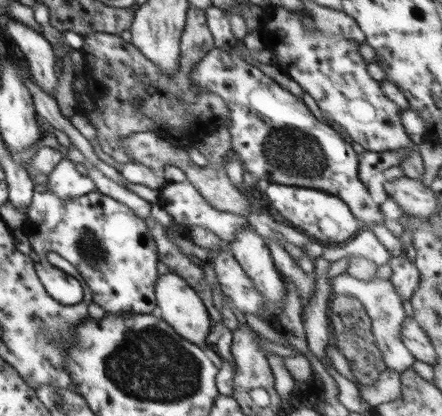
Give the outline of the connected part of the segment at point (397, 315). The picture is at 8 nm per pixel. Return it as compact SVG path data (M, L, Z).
M346 272L331 280L332 295L348 294L358 298L362 302L365 312L371 321L371 334L373 335L375 344L381 351L387 369L401 373L408 368L412 368L415 357L404 345L401 338L401 325L408 315L403 308L404 301L401 295L395 290L391 280L382 280L375 277L370 281L362 281L348 275Z

